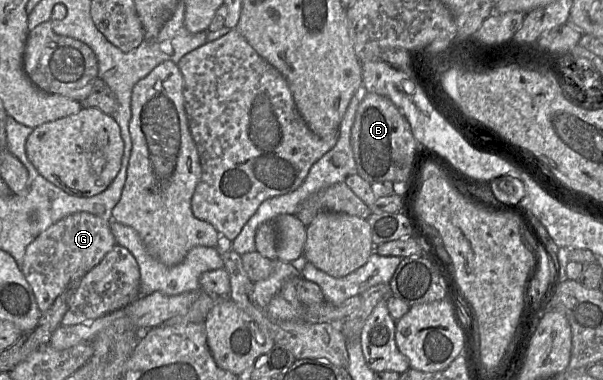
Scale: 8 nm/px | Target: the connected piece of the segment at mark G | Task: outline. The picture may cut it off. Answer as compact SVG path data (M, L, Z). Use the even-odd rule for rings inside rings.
M88 212L73 213L51 225L27 246L20 269L41 313L50 308L71 281L83 277L112 250L116 241L109 223Z

